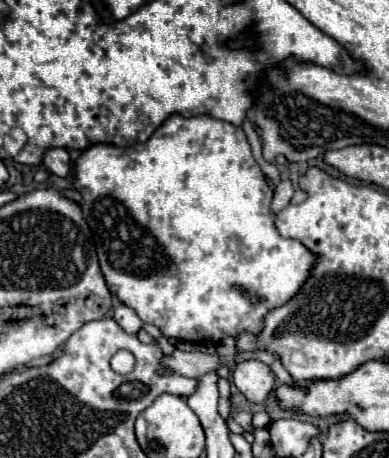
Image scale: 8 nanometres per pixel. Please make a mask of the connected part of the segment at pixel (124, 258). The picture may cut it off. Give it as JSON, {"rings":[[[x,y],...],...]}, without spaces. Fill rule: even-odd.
{"rings":[[[171,114],[147,142],[119,148],[113,144],[93,144],[87,150],[79,154],[75,160],[75,176],[73,176],[73,188],[81,194],[81,210],[83,218],[87,220],[95,246],[99,256],[99,266],[103,270],[103,276],[107,280],[107,286],[111,294],[115,294],[125,306],[133,308],[137,316],[145,324],[155,324],[161,328],[161,332],[167,338],[175,338],[181,342],[193,342],[193,344],[219,344],[223,338],[231,336],[237,338],[241,332],[259,334],[263,330],[263,318],[269,314],[269,310],[275,310],[277,306],[283,306],[301,290],[305,284],[305,278],[313,272],[313,266],[317,262],[317,254],[313,254],[305,244],[293,240],[293,238],[281,238],[275,228],[275,214],[271,212],[271,200],[273,200],[273,188],[267,182],[263,170],[255,162],[251,154],[251,146],[247,142],[247,136],[241,126],[233,126],[229,122],[217,120],[213,116],[201,114],[185,118],[181,114]]]}

